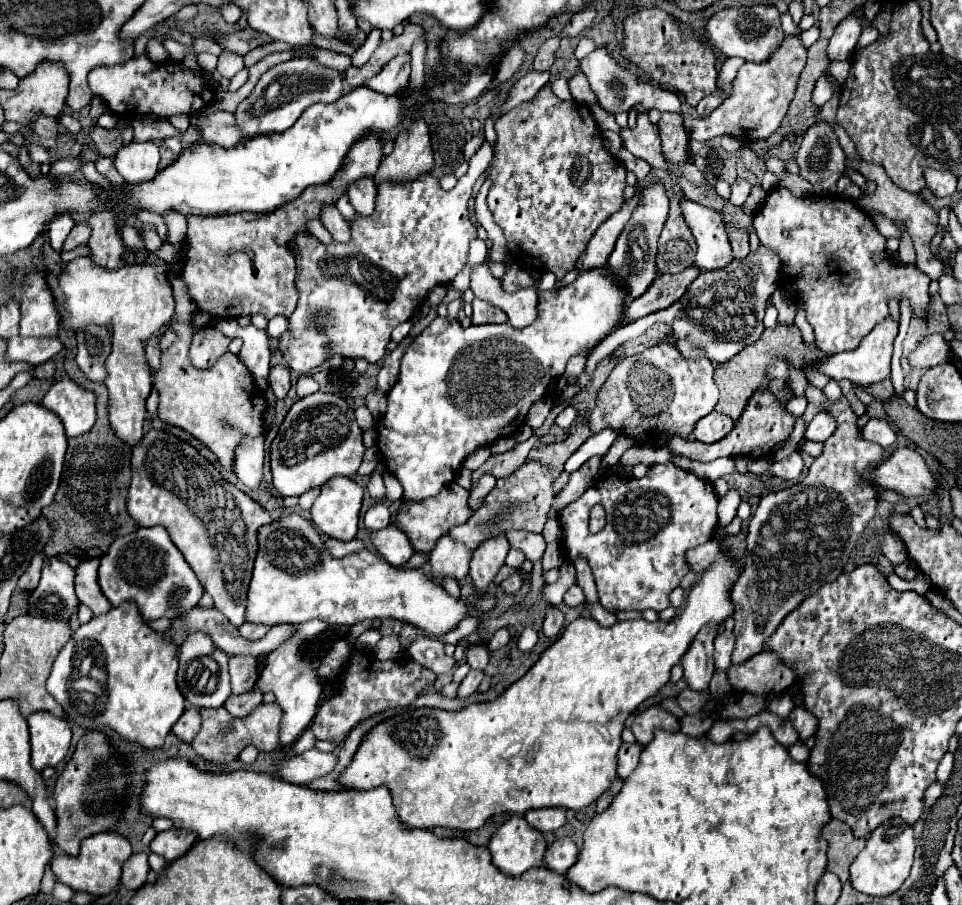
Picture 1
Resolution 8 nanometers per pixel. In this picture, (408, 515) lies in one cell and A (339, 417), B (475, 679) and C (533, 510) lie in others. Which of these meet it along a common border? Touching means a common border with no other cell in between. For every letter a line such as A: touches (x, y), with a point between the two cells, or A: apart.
A: apart
B: apart
C: touches (461, 523)

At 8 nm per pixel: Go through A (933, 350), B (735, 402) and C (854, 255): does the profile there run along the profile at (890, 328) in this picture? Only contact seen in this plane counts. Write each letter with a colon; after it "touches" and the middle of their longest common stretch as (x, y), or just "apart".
A: apart
B: touches (817, 361)
C: touches (861, 339)

